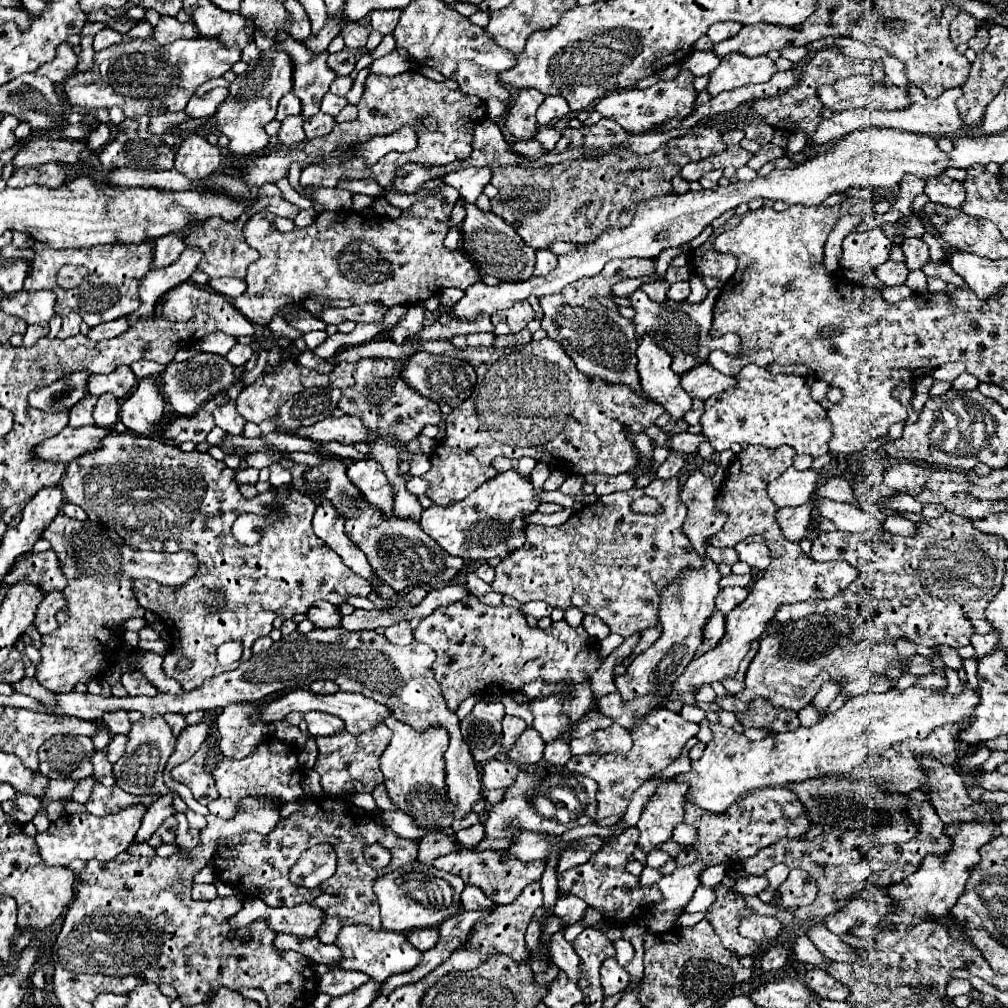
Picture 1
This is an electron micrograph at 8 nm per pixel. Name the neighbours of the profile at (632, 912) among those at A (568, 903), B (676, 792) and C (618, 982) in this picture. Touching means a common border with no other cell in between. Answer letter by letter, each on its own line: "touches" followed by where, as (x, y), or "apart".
A: touches (576, 895)
B: touches (637, 835)
C: apart

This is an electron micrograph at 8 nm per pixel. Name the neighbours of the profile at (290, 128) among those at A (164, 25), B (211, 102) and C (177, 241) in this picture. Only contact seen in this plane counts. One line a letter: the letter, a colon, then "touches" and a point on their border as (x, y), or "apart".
A: apart
B: apart
C: apart

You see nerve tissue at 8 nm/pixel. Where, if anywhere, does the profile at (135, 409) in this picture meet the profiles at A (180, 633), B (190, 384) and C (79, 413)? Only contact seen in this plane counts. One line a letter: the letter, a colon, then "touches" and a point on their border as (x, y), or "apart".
A: touches (141, 435)
B: touches (160, 392)
C: apart

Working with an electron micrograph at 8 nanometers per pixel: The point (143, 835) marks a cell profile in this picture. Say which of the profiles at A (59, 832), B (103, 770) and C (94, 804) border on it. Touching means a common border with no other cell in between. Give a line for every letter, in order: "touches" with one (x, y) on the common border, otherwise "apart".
A: touches (140, 825)
B: apart
C: touches (153, 801)

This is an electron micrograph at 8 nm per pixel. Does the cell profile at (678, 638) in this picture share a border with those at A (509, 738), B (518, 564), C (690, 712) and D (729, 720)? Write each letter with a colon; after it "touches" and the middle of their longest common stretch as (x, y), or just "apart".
A: apart
B: touches (673, 581)
C: apart
D: apart

